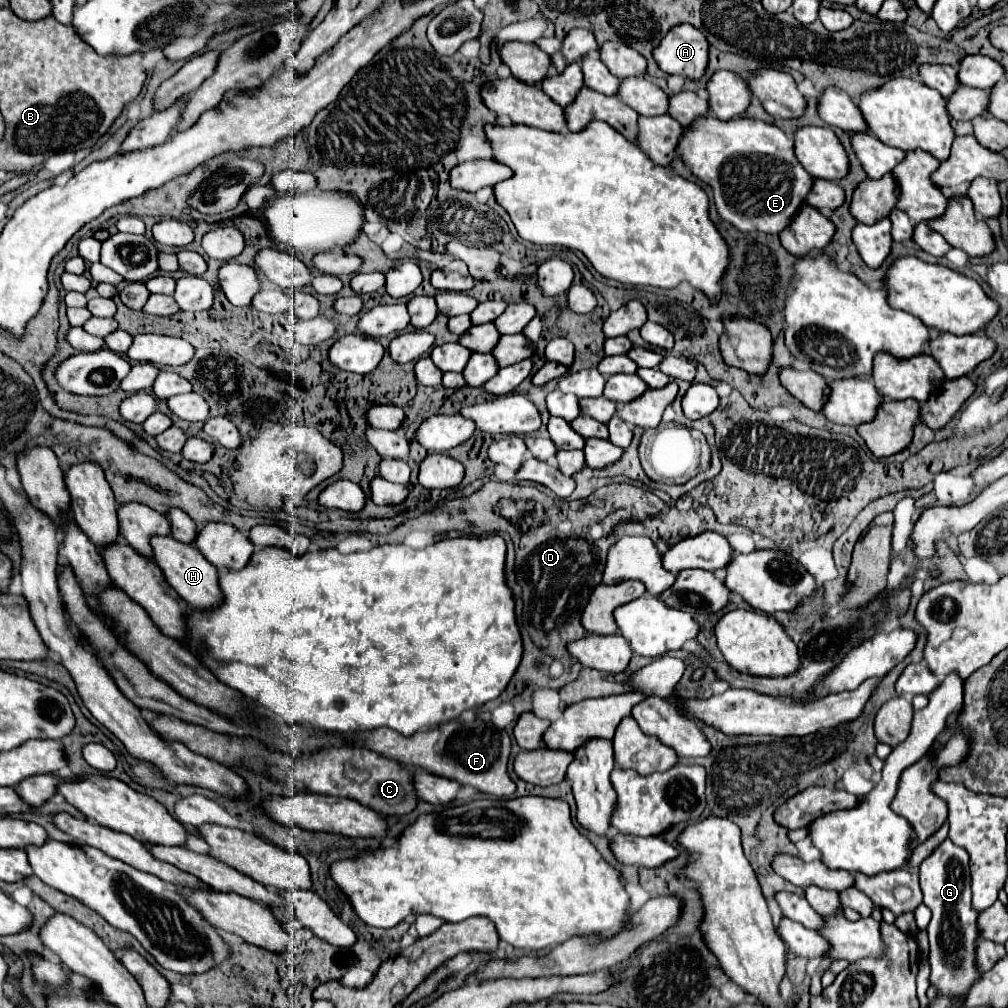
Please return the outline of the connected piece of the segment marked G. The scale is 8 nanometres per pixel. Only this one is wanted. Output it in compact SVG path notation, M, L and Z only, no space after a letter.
M945 838L919 866L919 880L923 890L923 902L933 912L927 926L929 932L929 962L931 962L931 984L937 986L939 994L963 996L965 990L977 980L979 972L973 966L973 942L977 940L977 912L971 908L971 878L969 878L969 856L961 846L955 846Z

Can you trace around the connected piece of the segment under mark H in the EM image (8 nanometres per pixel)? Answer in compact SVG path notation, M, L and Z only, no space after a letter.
M153 536L151 548L153 548L153 560L163 570L169 586L173 586L173 590L177 590L177 594L181 594L181 598L185 598L187 604L203 610L203 608L213 608L221 602L223 596L217 584L219 570L193 544L179 542L173 536Z

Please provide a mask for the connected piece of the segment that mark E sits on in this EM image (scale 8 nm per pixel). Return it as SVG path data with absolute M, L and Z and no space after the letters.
M697 116L691 126L687 126L677 144L677 156L683 160L685 166L705 184L713 188L715 206L723 220L731 222L743 232L767 232L777 234L797 214L797 210L805 204L805 196L811 190L813 176L803 170L793 154L793 140L785 132L781 132L773 124L765 124L763 120L753 118L731 118L731 120L717 120L713 116Z

